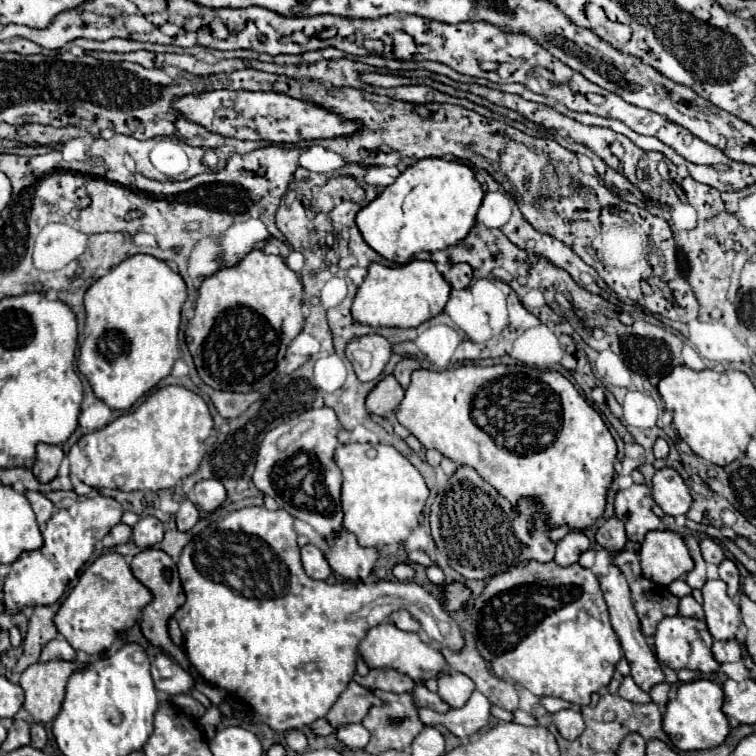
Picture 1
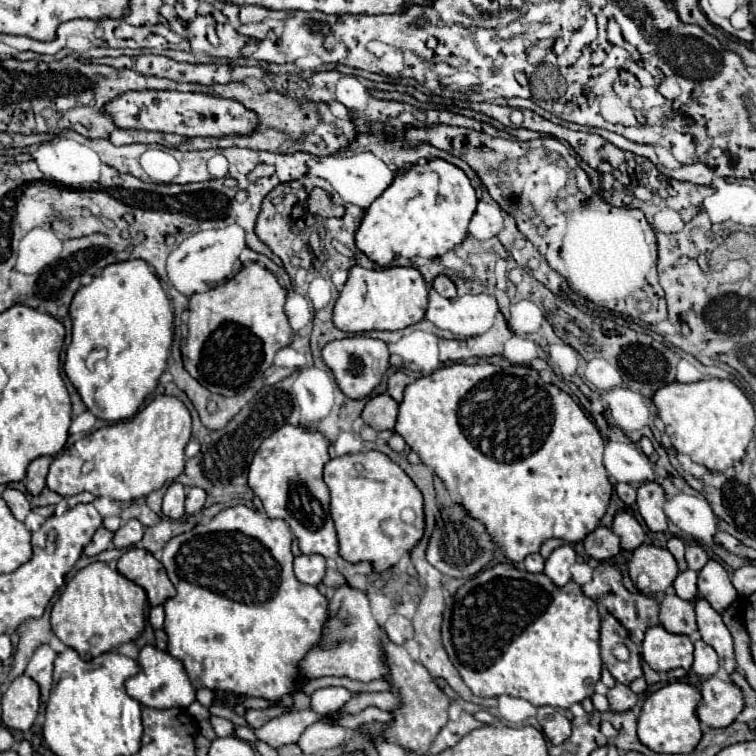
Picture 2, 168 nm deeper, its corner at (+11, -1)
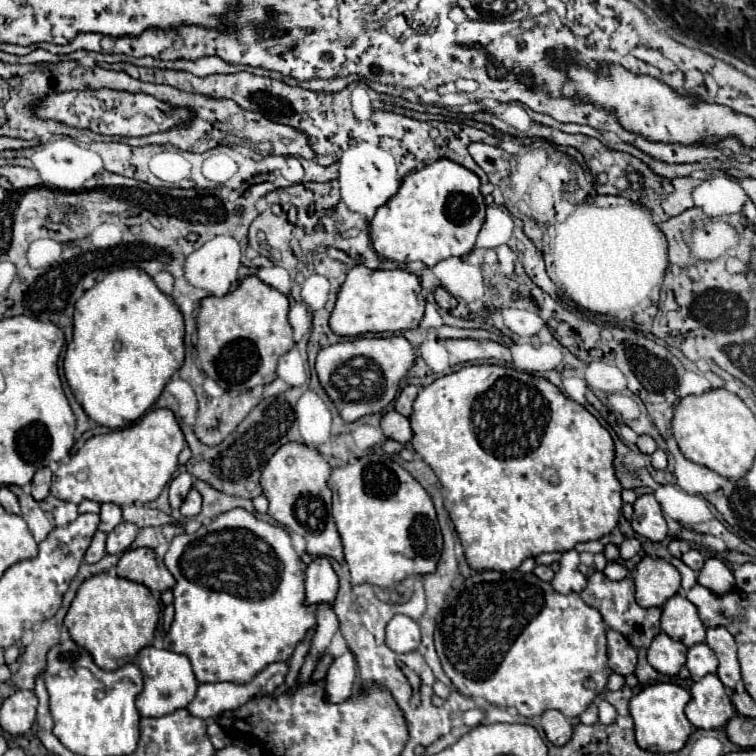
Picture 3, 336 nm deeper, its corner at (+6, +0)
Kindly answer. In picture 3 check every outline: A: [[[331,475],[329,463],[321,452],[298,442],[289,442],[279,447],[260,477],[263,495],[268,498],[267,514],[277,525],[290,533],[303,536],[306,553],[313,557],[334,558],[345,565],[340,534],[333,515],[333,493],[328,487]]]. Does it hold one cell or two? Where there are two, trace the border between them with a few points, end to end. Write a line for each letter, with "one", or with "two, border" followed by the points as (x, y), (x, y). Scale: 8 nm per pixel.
A: one

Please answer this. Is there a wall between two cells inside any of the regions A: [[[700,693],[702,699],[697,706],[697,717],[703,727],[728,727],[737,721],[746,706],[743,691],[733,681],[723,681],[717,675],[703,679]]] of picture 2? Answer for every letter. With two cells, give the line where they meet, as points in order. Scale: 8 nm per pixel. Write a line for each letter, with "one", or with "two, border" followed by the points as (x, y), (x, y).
A: one

